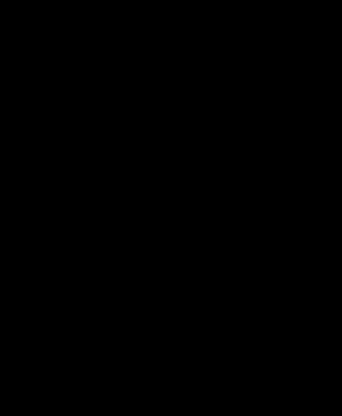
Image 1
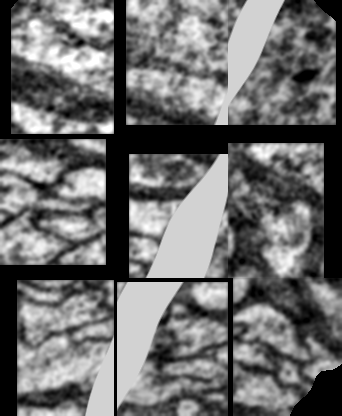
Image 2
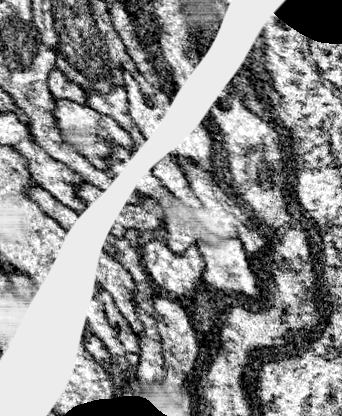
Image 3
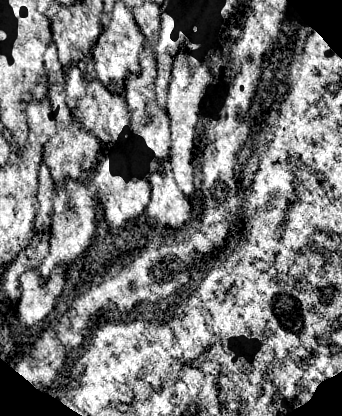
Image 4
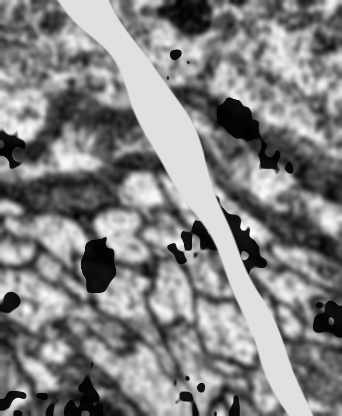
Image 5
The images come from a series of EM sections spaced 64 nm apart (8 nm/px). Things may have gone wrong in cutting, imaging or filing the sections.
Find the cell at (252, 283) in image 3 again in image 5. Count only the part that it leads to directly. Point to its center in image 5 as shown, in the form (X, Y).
(137, 190)

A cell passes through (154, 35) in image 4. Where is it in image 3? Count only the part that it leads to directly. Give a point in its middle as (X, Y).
(60, 88)

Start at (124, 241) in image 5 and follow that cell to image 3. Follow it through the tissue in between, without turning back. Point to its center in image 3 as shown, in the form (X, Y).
(179, 276)

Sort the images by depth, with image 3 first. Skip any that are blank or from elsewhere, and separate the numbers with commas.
3, 2, 5, 4

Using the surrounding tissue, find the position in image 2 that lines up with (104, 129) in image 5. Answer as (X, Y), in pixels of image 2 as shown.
(262, 207)

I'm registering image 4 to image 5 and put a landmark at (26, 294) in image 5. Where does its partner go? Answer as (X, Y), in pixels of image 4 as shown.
(11, 223)

